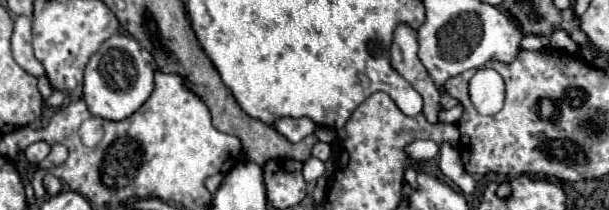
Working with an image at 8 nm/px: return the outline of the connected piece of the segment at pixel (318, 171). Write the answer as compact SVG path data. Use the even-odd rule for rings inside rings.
M311 157L303 163L303 177L305 177L307 183L315 183L323 173L325 173L325 163L323 161Z

